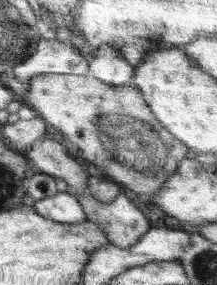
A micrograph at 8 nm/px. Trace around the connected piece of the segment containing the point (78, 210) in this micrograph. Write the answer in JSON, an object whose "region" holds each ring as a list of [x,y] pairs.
{"region":[[[58,192],[52,197],[36,201],[32,208],[36,213],[56,223],[82,223],[87,220],[78,198],[68,192]]]}

